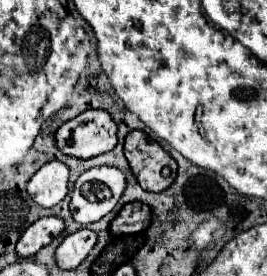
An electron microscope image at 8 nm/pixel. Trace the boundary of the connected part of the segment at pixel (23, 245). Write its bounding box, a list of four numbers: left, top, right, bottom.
[16,216,66,258]

